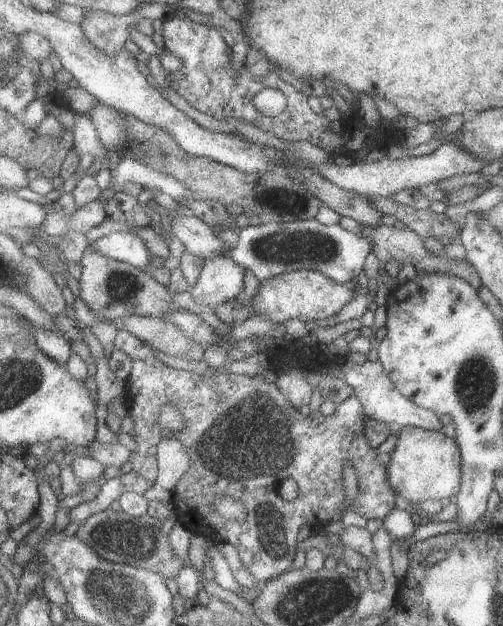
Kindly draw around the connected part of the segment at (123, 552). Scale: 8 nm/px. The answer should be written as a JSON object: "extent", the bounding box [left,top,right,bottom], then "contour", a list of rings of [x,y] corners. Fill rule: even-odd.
{"extent":[75,508,189,580],"contour":[[[109,508],[102,512],[87,513],[83,516],[83,525],[75,535],[91,544],[105,559],[118,564],[131,564],[161,574],[165,579],[171,577],[177,580],[182,569],[189,565],[183,563],[176,554],[168,533],[163,531],[162,521],[151,514],[148,516],[148,519],[133,517],[122,509],[113,511]]]}

